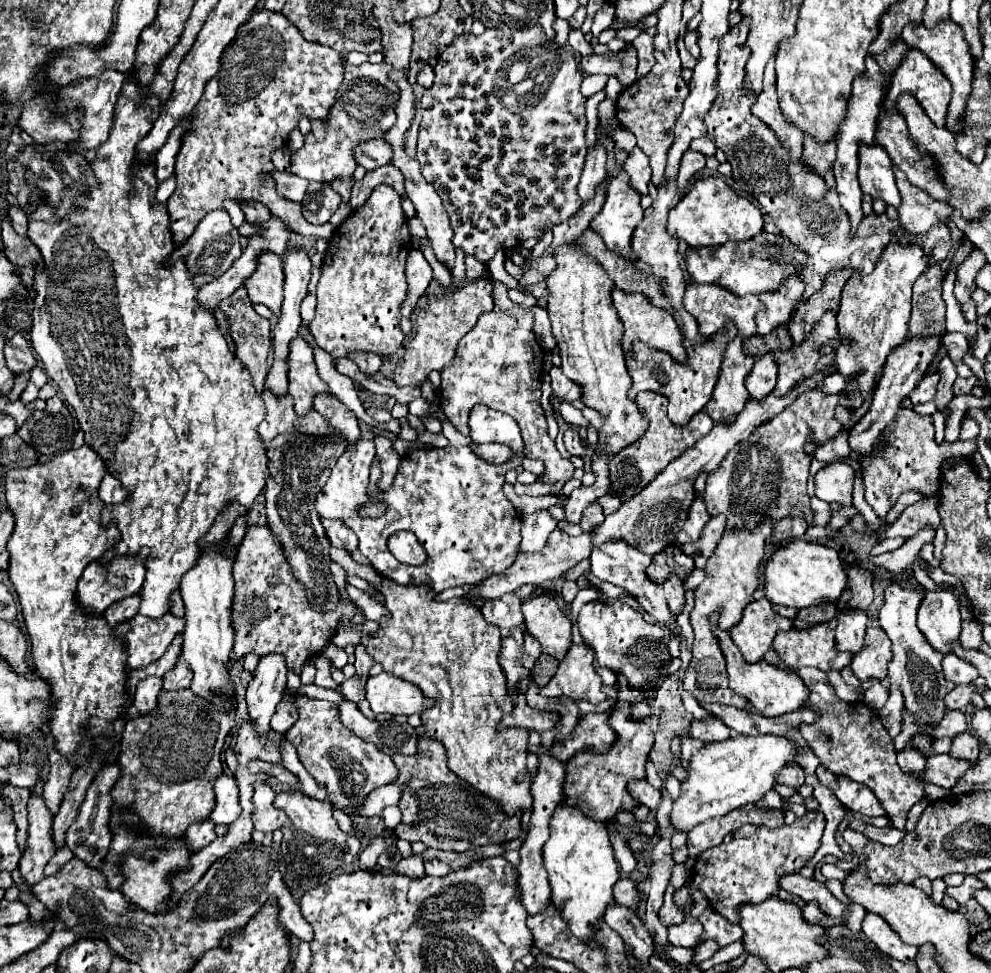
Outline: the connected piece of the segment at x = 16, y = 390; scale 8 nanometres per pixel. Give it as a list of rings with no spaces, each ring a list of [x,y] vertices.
[[[24,373],[24,375],[16,375],[14,387],[12,387],[12,391],[8,393],[10,401],[14,401],[14,399],[20,399],[20,393],[26,389],[26,385],[28,385],[28,379],[30,379],[30,373]]]

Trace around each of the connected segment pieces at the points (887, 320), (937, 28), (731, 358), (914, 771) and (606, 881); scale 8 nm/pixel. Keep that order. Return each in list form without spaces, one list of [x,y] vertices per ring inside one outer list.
[[[892,239],[880,255],[880,261],[876,261],[876,267],[870,275],[854,273],[844,285],[840,309],[836,315],[840,335],[836,365],[838,373],[842,375],[864,371],[846,387],[846,391],[860,391],[862,395],[868,395],[874,387],[876,371],[884,365],[884,357],[888,357],[888,353],[896,345],[900,345],[900,341],[904,341],[908,333],[912,285],[926,269],[926,261],[928,257],[920,245],[904,247],[898,243],[898,239]]]
[[[950,19],[940,21],[932,29],[924,27],[922,23],[920,25],[908,25],[908,29],[904,29],[904,33],[902,33],[902,39],[906,41],[908,47],[916,47],[916,49],[924,51],[924,55],[928,55],[932,59],[932,63],[950,79],[952,101],[950,101],[950,107],[948,107],[946,127],[956,133],[960,129],[960,117],[964,115],[964,105],[966,105],[966,99],[968,99],[970,89],[972,89],[970,83],[972,83],[972,61],[974,61],[972,55],[970,55],[968,45],[964,41],[964,33],[960,29],[960,25],[952,23]]]
[[[734,337],[722,361],[720,377],[714,387],[712,399],[706,405],[706,411],[714,421],[732,419],[734,413],[740,413],[748,401],[748,391],[744,387],[744,377],[750,373],[754,365],[754,357],[748,357],[742,351],[742,337]]]
[[[910,743],[906,745],[906,749],[902,753],[898,753],[898,765],[900,769],[904,769],[904,773],[908,775],[922,775],[924,773],[924,765],[926,765],[926,759],[918,753],[914,753],[914,749],[910,749]]]
[[[560,801],[550,817],[550,839],[544,843],[542,859],[552,889],[552,903],[562,911],[570,931],[596,947],[592,939],[598,931],[598,919],[604,915],[608,903],[614,901],[612,887],[620,879],[606,825]]]

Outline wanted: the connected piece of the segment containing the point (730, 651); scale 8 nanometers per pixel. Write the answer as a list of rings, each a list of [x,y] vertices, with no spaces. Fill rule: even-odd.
[[[712,613],[710,625],[712,625],[712,631],[726,657],[726,669],[728,669],[728,679],[730,679],[732,691],[746,697],[758,709],[758,713],[762,713],[764,717],[778,717],[778,715],[796,711],[800,705],[804,705],[808,701],[808,689],[804,687],[800,677],[796,677],[796,673],[792,673],[788,669],[778,669],[778,667],[766,663],[764,659],[760,663],[746,663],[740,649],[736,649],[730,633],[718,627],[718,619],[720,619],[720,613]]]

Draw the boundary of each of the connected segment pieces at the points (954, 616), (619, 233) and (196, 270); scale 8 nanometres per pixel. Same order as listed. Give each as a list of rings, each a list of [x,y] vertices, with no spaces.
[[[952,587],[926,593],[918,609],[918,627],[936,651],[950,653],[950,643],[958,641],[960,623],[958,599]]]
[[[620,169],[618,175],[612,175],[608,181],[608,191],[606,191],[606,203],[602,211],[592,219],[590,227],[604,239],[606,247],[620,257],[628,261],[636,261],[636,255],[632,253],[632,233],[636,225],[642,221],[642,207],[640,207],[640,193],[628,185],[628,175]]]
[[[216,209],[216,211],[208,213],[208,217],[204,217],[204,221],[200,221],[196,233],[186,243],[182,243],[172,253],[170,259],[176,261],[178,257],[182,257],[186,261],[190,273],[192,273],[194,285],[202,287],[204,283],[210,283],[216,277],[220,277],[220,273],[224,273],[234,263],[234,259],[240,257],[240,253],[242,253],[242,249],[240,249],[238,229],[232,225],[230,215],[226,213],[226,209]]]

